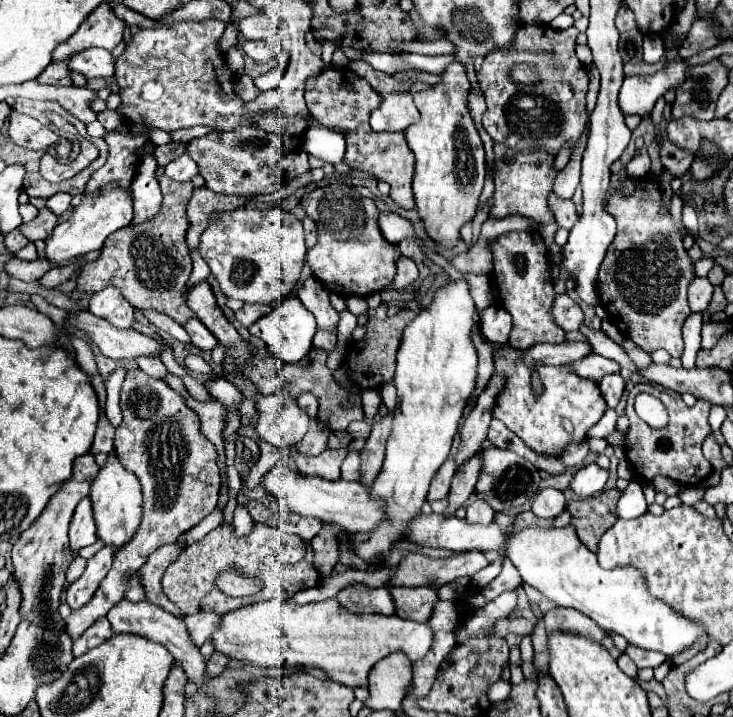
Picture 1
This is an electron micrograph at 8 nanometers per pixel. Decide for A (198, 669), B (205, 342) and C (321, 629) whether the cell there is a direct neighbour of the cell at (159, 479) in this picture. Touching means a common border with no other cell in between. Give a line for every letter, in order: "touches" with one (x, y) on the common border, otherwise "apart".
A: touches (113, 605)
B: apart
C: apart

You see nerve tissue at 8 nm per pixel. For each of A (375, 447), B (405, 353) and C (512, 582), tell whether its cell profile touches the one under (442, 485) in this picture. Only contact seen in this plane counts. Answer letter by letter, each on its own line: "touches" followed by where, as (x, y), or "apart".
A: apart
B: touches (433, 477)
C: apart

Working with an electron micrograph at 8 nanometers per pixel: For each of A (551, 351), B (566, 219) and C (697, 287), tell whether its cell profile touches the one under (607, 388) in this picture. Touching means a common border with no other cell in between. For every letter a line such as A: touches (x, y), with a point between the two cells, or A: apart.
A: apart
B: apart
C: apart

